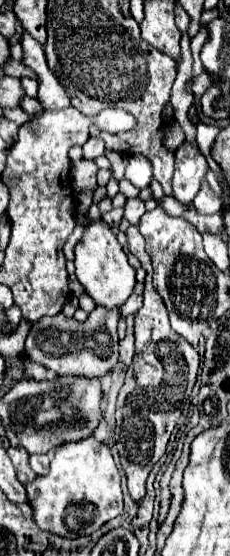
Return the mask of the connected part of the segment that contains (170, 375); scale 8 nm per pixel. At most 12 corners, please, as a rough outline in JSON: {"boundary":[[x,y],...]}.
{"boundary":[[146,270],[136,354],[116,400],[116,446],[138,502],[200,368]]}

